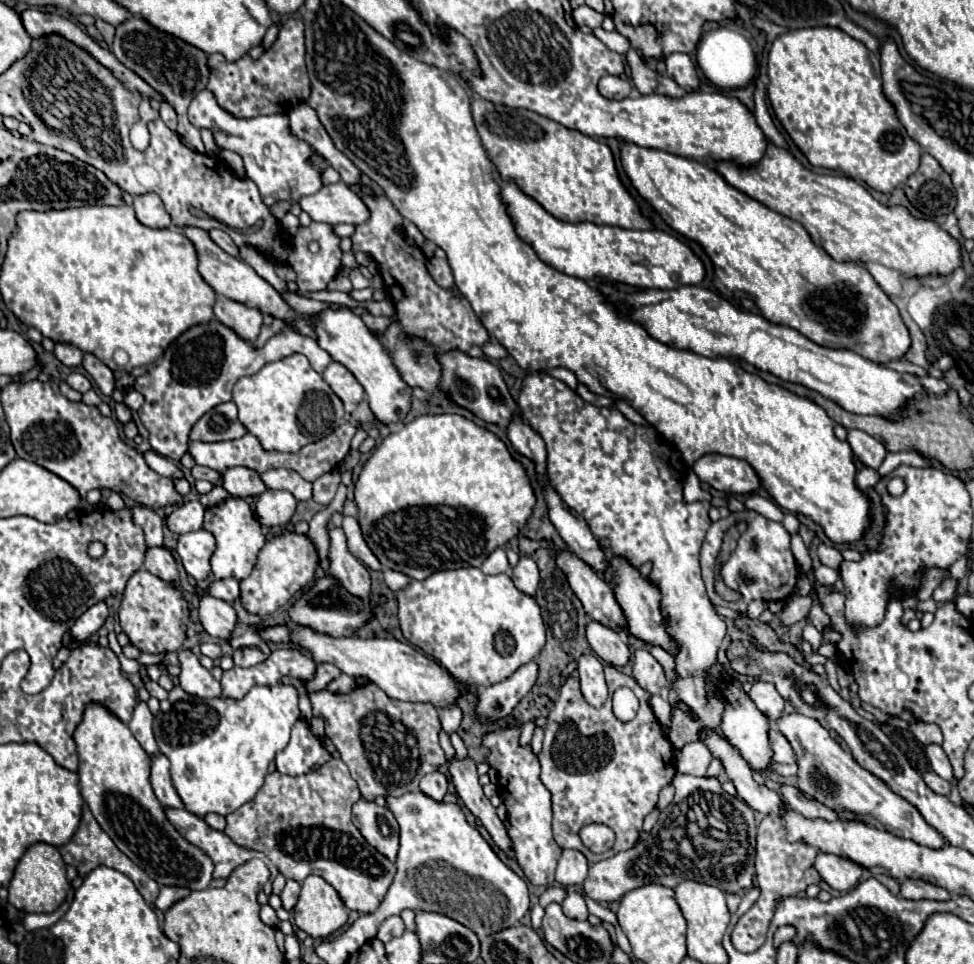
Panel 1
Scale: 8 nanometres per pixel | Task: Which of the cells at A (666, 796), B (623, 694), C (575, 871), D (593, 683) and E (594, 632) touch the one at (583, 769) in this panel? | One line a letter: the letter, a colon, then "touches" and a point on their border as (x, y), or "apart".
A: touches (659, 792)
B: touches (611, 704)
C: touches (578, 851)
D: touches (585, 698)
E: touches (611, 665)

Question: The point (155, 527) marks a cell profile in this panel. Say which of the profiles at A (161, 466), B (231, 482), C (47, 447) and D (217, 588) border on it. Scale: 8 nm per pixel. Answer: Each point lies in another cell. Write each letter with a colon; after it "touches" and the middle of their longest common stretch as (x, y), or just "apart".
A: apart
B: apart
C: touches (149, 507)
D: apart

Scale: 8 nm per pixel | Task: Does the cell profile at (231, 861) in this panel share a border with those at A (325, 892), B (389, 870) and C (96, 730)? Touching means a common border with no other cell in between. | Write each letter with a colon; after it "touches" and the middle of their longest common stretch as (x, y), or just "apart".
A: apart
B: touches (252, 848)
C: touches (190, 841)

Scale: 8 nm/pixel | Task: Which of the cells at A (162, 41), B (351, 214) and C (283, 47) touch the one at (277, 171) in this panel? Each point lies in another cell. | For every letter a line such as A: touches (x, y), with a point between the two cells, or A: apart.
A: touches (187, 110)
B: touches (312, 193)
C: touches (236, 115)

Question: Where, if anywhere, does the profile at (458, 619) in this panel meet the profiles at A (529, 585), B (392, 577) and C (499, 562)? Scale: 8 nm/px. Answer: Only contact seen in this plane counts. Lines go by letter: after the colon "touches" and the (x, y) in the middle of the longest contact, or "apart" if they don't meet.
A: touches (518, 589)
B: touches (405, 587)
C: touches (492, 574)

